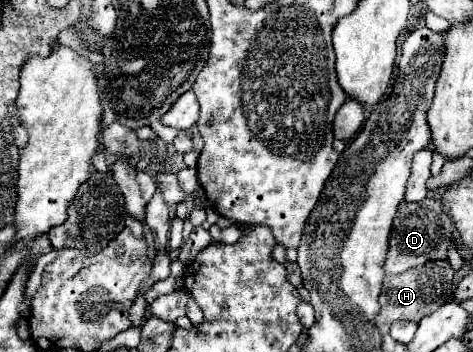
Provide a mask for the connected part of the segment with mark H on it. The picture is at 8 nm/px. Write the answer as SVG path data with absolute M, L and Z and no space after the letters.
M448 260L426 262L422 266L402 272L402 274L388 274L388 276L384 276L382 294L378 298L380 312L376 316L376 324L378 324L380 332L386 334L390 324L396 320L420 322L424 316L428 316L430 312L436 312L442 304L446 304L450 300L452 292L454 292L454 270L448 264Z

